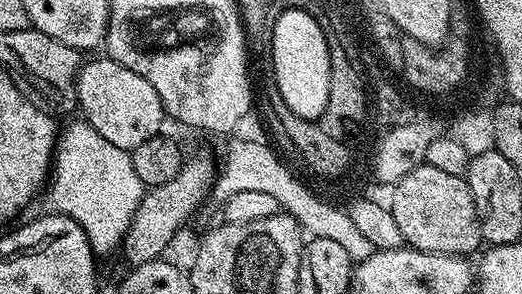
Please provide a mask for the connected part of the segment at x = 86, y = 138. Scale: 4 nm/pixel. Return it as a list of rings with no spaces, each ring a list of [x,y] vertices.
[[[77,118],[61,129],[54,153],[52,179],[44,192],[44,200],[54,204],[59,216],[72,218],[84,230],[95,253],[110,252],[121,245],[128,226],[144,195],[132,158],[127,149],[112,146],[104,134],[97,132],[85,118]]]

